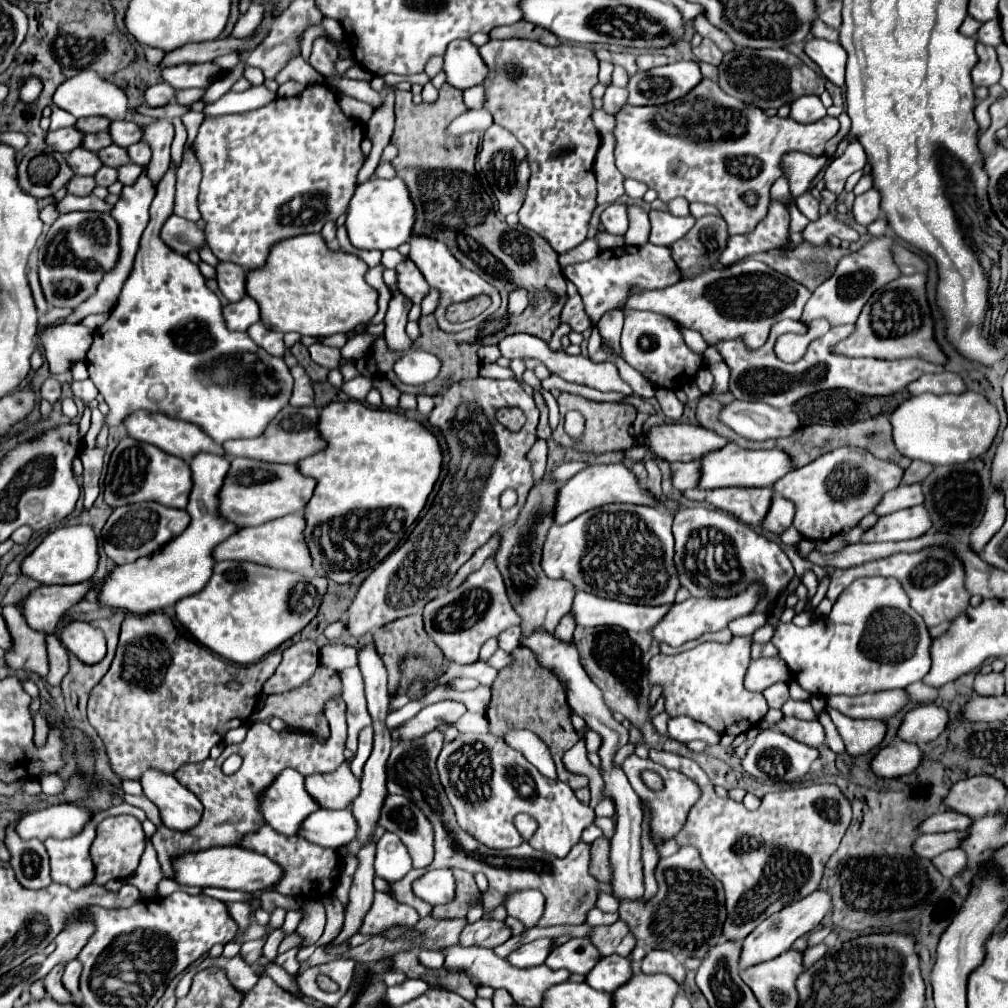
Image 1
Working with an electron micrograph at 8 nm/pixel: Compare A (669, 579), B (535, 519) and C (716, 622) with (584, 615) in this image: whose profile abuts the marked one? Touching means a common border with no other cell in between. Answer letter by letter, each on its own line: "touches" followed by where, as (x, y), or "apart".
A: touches (620, 600)
B: touches (572, 602)
C: touches (659, 619)

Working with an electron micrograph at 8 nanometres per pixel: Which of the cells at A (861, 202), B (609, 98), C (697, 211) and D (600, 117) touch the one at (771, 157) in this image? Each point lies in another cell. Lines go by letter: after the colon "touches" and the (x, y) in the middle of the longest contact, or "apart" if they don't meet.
A: apart
B: touches (620, 108)
C: touches (708, 204)
D: touches (614, 123)

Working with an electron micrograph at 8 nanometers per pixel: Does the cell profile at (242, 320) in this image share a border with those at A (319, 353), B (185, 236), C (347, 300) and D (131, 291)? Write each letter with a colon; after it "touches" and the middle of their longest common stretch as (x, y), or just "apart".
A: apart
B: apart
C: touches (257, 306)
D: touches (226, 326)

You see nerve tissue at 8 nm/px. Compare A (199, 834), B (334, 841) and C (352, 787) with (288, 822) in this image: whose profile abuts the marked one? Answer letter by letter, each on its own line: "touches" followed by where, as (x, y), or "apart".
A: touches (269, 783)
B: touches (305, 818)
C: touches (309, 794)

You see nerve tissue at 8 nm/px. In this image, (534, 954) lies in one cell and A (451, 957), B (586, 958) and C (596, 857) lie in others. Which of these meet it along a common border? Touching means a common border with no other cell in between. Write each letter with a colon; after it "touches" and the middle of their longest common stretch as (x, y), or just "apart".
A: touches (521, 967)
B: touches (546, 956)
C: apart

